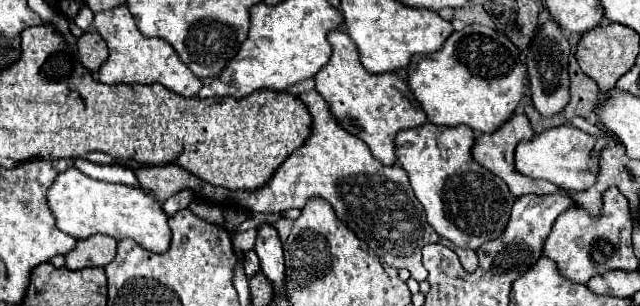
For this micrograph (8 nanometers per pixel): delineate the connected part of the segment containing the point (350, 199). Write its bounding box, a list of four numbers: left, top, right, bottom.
[135,91,445,281]

